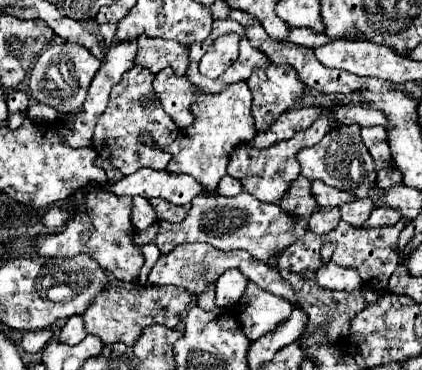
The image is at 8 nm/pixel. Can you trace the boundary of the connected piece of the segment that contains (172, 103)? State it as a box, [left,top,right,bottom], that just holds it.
[154,69,198,129]

